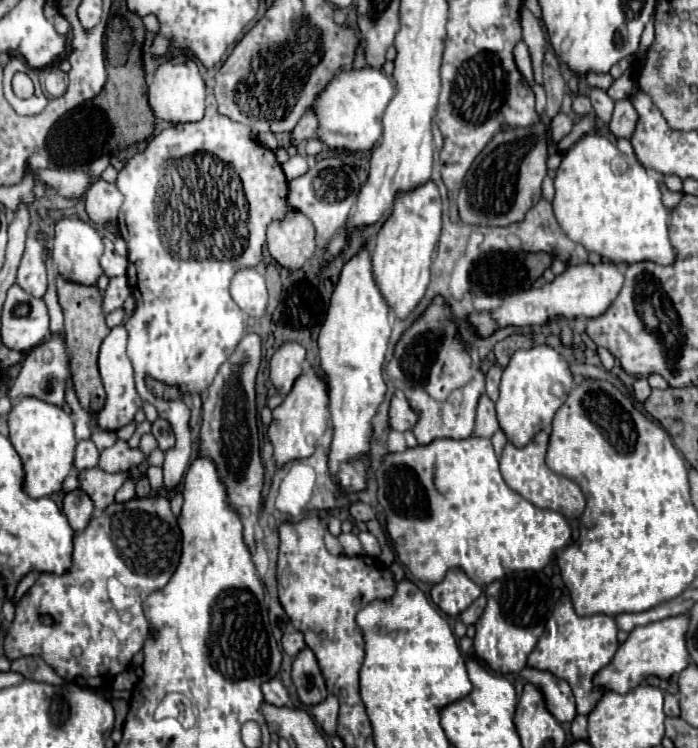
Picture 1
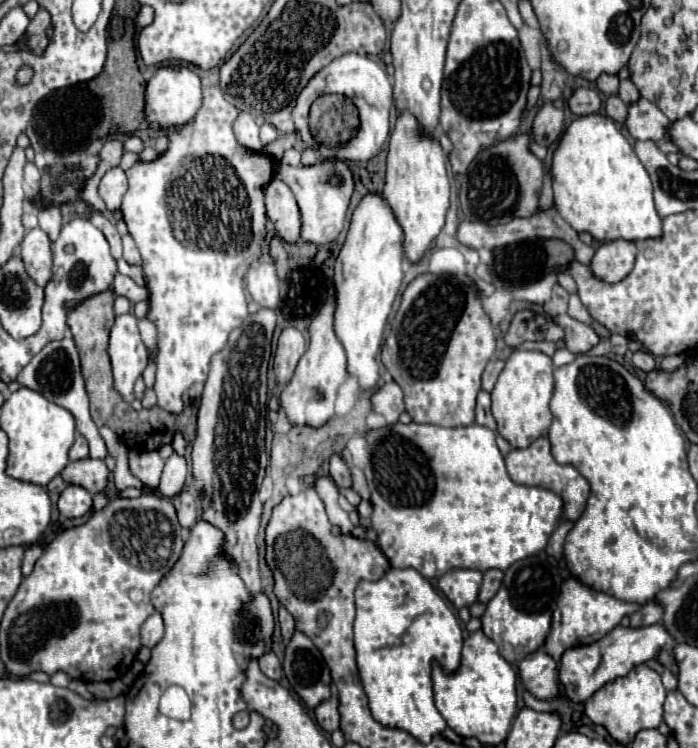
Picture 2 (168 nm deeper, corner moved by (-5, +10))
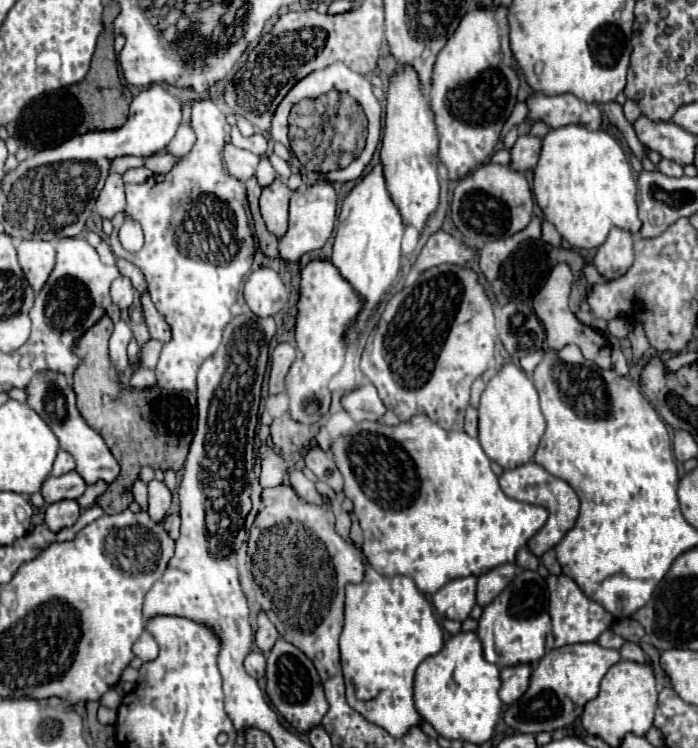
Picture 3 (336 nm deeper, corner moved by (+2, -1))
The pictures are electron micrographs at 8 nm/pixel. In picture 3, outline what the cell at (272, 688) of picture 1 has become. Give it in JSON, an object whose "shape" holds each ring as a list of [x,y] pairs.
{"shape":[[[252,651],[252,653],[248,655],[248,659],[244,661],[244,667],[246,667],[248,675],[252,675],[252,677],[258,679],[258,681],[264,679],[264,675],[266,675],[266,659],[264,659],[262,653]]]}

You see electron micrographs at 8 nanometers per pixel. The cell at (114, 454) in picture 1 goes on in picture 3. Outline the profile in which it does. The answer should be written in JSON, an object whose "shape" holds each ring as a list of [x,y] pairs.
{"shape":[[[94,483],[94,485],[90,485],[88,491],[78,499],[78,503],[80,503],[82,507],[90,507],[102,493],[104,493],[104,485],[102,485],[102,483]]]}

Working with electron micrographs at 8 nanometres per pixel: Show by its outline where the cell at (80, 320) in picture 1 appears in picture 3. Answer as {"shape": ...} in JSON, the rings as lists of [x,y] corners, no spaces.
{"shape":[[[104,315],[74,343],[74,353],[82,359],[74,371],[74,391],[78,397],[80,415],[96,433],[102,435],[122,467],[120,479],[110,483],[108,493],[98,497],[98,503],[106,513],[120,513],[132,503],[132,495],[126,489],[136,479],[142,465],[162,471],[178,471],[184,465],[192,435],[196,431],[196,395],[186,391],[174,393],[160,391],[158,387],[146,387],[144,391],[128,389],[126,397],[122,397],[116,369],[108,357],[108,337],[112,327],[112,319]]]}

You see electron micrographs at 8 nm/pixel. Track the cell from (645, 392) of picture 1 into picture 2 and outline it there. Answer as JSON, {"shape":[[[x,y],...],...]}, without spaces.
{"shape":[[[637,350],[637,352],[633,352],[633,366],[641,368],[643,372],[651,372],[651,370],[655,370],[655,358],[645,350]]]}

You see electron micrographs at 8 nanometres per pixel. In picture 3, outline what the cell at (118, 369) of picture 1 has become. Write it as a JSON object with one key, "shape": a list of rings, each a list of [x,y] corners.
{"shape":[[[118,321],[114,325],[114,331],[110,335],[110,359],[118,371],[118,377],[122,379],[124,377],[124,371],[128,367],[128,359],[126,359],[126,347],[130,343],[130,337],[132,337],[132,331],[130,331],[130,325],[124,323],[124,321]]]}

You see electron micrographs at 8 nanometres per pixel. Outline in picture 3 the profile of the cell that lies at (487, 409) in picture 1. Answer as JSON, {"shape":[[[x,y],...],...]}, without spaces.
{"shape":[[[474,407],[466,409],[466,421],[464,421],[464,431],[470,437],[478,437],[478,411]]]}

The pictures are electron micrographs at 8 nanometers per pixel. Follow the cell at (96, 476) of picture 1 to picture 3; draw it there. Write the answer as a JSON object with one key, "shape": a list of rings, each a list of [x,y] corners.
{"shape":[[[70,471],[60,477],[50,475],[44,481],[42,495],[44,495],[46,503],[56,503],[62,499],[78,499],[86,491],[86,487],[88,487],[86,481],[76,471]]]}

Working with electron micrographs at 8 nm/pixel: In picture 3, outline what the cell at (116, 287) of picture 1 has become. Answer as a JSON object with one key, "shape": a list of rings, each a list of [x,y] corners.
{"shape":[[[118,277],[112,283],[110,295],[112,295],[112,303],[114,305],[118,305],[120,309],[130,309],[132,303],[134,303],[134,289],[132,289],[130,279],[128,277]]]}

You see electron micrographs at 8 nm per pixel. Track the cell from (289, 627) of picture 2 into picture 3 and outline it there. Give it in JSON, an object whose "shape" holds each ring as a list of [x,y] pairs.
{"shape":[[[260,611],[260,613],[258,613],[256,645],[258,645],[264,653],[268,653],[268,651],[274,647],[274,643],[276,643],[278,639],[280,639],[280,635],[278,635],[278,631],[276,631],[274,623],[266,617],[266,613],[264,613],[264,611]]]}

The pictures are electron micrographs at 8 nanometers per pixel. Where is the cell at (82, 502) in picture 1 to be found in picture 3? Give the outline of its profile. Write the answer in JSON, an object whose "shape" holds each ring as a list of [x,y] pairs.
{"shape":[[[56,501],[48,505],[46,525],[50,531],[60,531],[64,527],[72,527],[78,521],[80,505],[78,501]]]}

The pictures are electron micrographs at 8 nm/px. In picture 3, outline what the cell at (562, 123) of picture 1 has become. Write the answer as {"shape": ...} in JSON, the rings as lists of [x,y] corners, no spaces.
{"shape":[[[520,135],[518,141],[514,143],[514,147],[510,149],[512,153],[512,163],[510,167],[516,171],[528,171],[532,167],[536,167],[538,157],[542,151],[542,139],[534,137],[534,135]]]}

